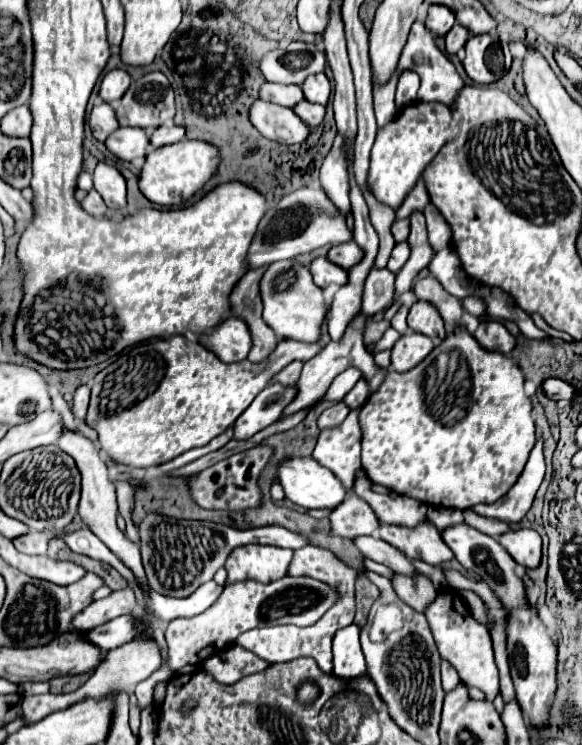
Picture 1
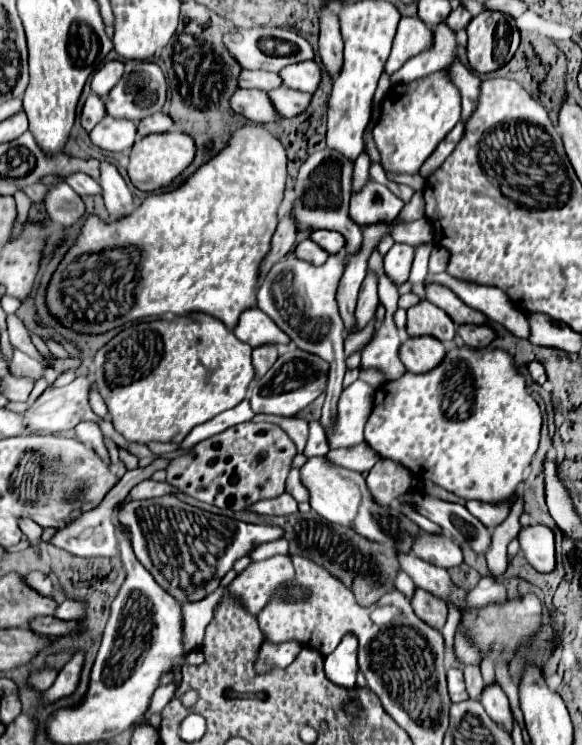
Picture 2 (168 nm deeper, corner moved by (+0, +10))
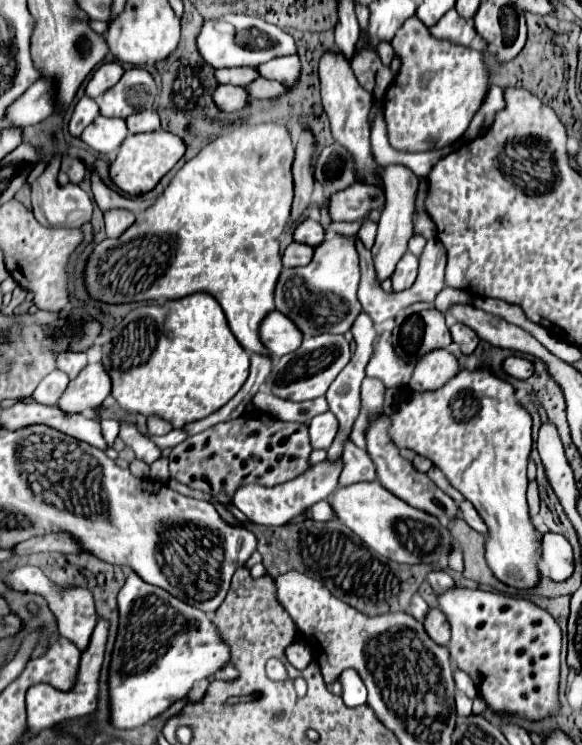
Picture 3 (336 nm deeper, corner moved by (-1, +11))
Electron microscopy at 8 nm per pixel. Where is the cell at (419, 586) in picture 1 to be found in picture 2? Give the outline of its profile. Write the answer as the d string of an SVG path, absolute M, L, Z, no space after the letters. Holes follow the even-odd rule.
M416 588L410 602L412 602L412 608L414 608L414 612L420 620L424 620L426 624L430 624L438 630L444 626L446 614L448 614L448 608L446 608L444 600L434 598L434 594L430 594L428 590Z

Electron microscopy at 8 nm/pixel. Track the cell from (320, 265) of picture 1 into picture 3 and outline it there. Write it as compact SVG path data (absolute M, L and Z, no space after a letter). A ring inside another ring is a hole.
M291 243L283 253L283 267L299 267L307 265L313 257L313 249L301 243Z

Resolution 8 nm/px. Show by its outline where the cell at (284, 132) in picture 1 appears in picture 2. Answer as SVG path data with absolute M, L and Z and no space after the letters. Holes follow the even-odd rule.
M236 90L230 106L234 112L242 114L244 118L264 124L264 122L276 122L280 118L280 114L274 110L274 104L270 102L268 94L262 90Z

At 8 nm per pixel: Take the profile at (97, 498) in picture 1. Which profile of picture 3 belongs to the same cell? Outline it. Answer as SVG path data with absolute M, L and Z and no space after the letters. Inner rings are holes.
M131 571L119 591L119 635L109 675L111 723L119 729L145 725L175 701L185 699L195 681L213 679L229 661L231 647L207 613L145 583Z

